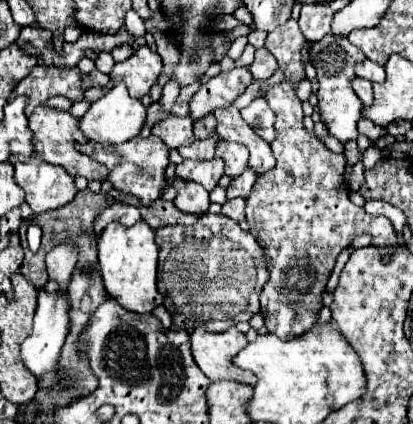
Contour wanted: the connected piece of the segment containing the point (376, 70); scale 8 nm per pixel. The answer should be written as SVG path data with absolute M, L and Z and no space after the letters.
M364 60L356 66L356 76L360 78L366 78L370 82L384 82L386 74L384 74L384 68L380 64L374 64L372 60Z

